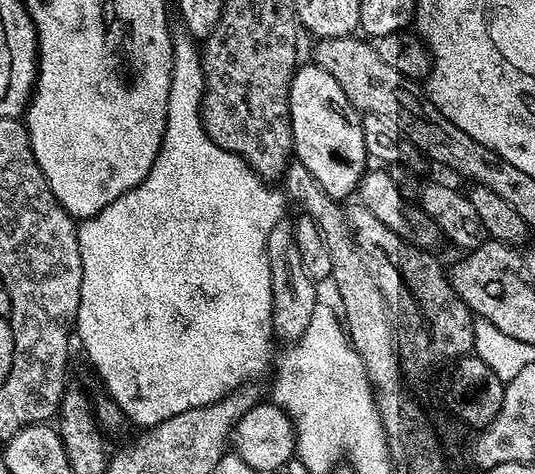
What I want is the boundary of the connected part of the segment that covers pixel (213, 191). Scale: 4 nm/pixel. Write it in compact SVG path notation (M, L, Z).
M179 34L173 40L175 49L173 50L173 72L171 81L169 82L169 96L167 102L167 117L164 120L163 141L159 146L159 153L153 162L147 176L133 190L129 190L125 194L121 194L121 198L117 198L113 202L109 202L109 206L105 206L105 210L101 210L96 216L91 216L87 220L82 221L78 225L79 233L79 254L81 256L81 296L79 305L77 306L77 314L75 315L74 331L77 333L77 340L83 343L83 348L87 351L87 356L91 359L93 367L99 371L99 376L103 379L103 384L107 387L106 395L115 401L120 413L124 417L127 416L135 424L140 424L140 429L146 430L154 428L156 424L165 422L165 418L173 418L173 414L185 414L185 410L193 410L194 408L204 408L207 404L217 402L233 388L238 388L240 384L250 381L251 376L255 376L267 364L267 359L271 356L271 340L273 341L273 333L271 330L271 283L269 282L269 262L267 261L267 239L269 238L269 230L273 230L273 226L277 226L279 220L284 219L283 204L285 205L285 196L278 187L272 186L268 181L261 179L252 168L237 154L233 154L229 150L225 150L221 146L217 146L209 138L209 134L203 129L203 117L201 109L203 107L203 62L201 59L200 49L197 47L196 41L186 34Z

